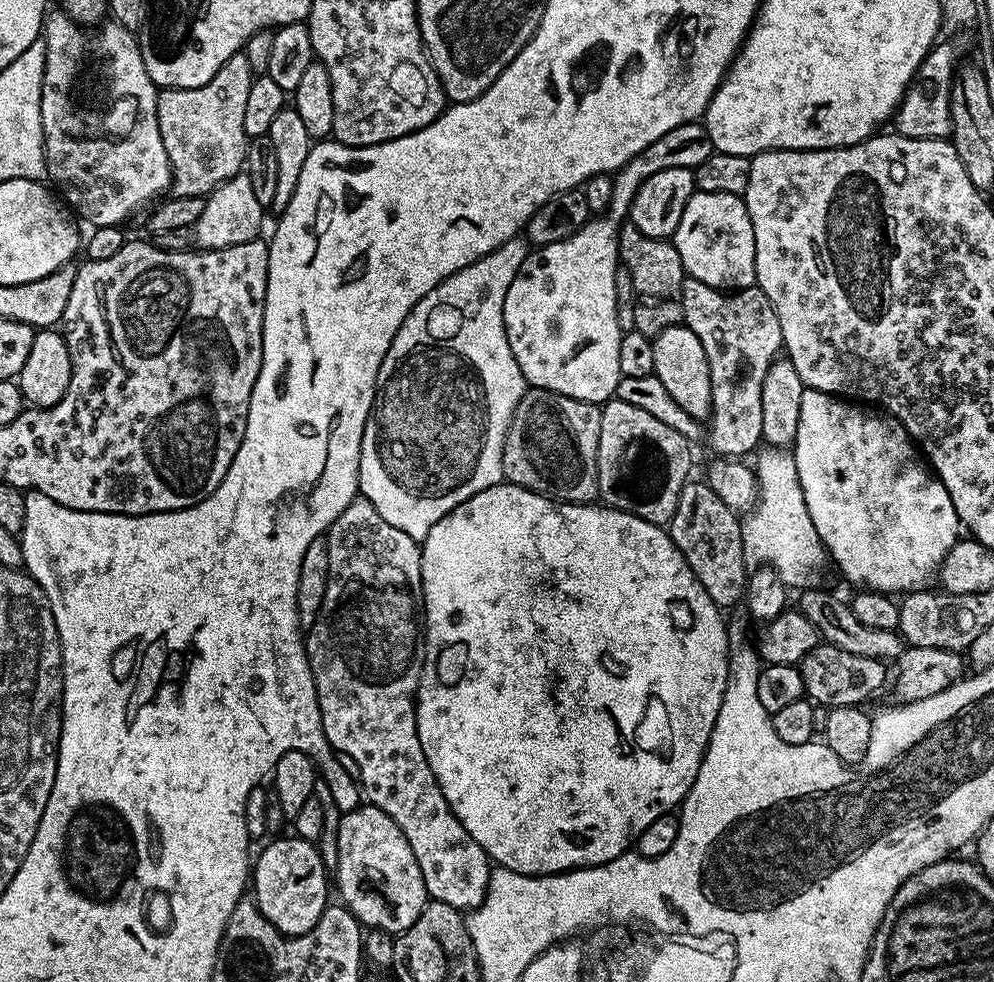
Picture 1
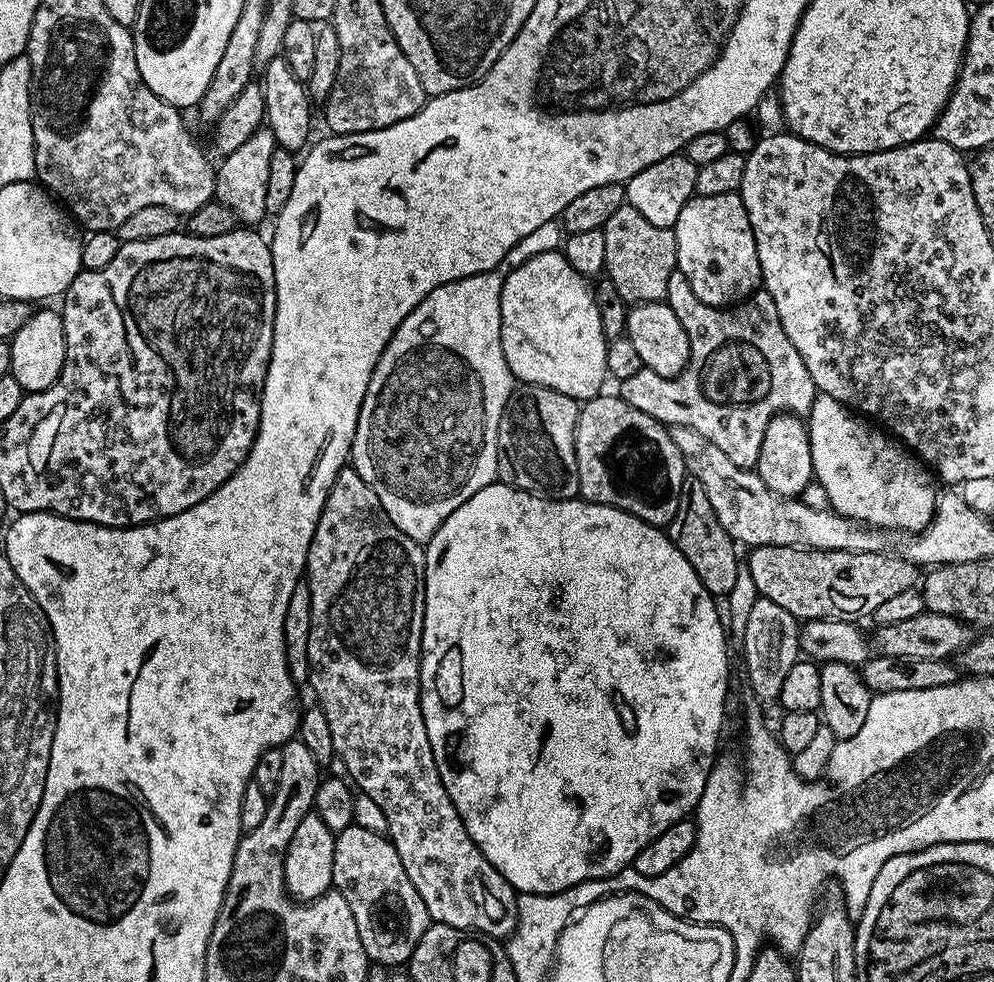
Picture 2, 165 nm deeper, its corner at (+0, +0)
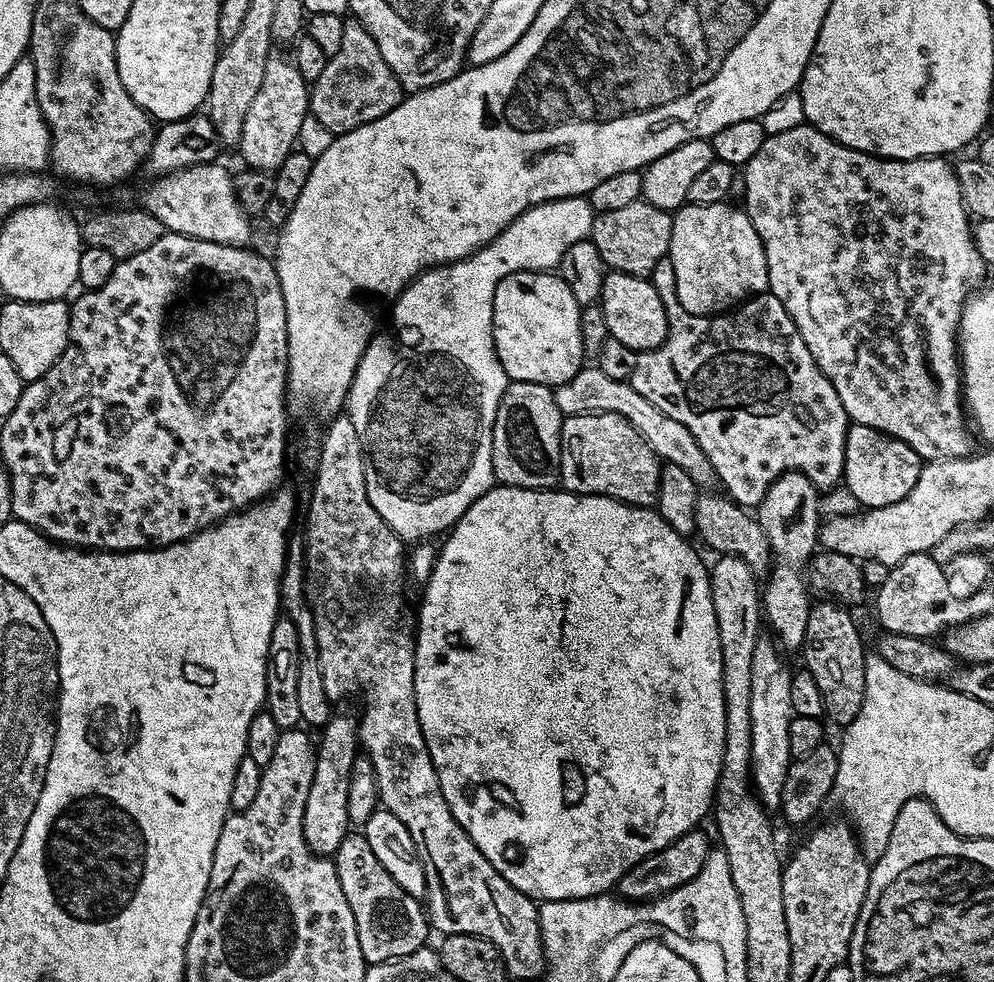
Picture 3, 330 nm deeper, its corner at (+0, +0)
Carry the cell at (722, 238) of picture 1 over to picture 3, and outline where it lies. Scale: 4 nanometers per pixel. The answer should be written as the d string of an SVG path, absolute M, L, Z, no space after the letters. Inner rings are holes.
M732 202L710 206L687 203L684 207L677 208L672 218L672 237L667 259L674 266L678 302L682 302L682 310L695 316L718 316L735 308L750 296L768 292L768 267L762 238L758 238L758 230L754 230L743 207L736 205L735 208Z

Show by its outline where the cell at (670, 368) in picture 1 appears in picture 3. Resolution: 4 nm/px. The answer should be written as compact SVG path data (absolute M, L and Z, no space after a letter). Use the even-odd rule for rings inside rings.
M609 271L602 282L602 294L598 303L602 314L606 314L608 335L618 338L618 342L630 346L637 354L657 348L666 338L668 315L651 279Z

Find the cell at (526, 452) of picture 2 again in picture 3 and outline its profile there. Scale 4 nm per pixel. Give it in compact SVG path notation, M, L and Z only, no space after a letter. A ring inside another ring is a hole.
M538 382L509 383L492 427L492 474L501 485L551 488L560 484L560 421L553 389Z

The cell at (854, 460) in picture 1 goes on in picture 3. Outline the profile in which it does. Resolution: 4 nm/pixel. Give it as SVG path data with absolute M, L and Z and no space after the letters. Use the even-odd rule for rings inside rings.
M849 423L842 484L853 494L860 506L865 509L890 506L890 502L906 498L906 494L910 494L910 490L914 490L918 482L921 467L920 455L906 446L906 442L886 436L870 426Z

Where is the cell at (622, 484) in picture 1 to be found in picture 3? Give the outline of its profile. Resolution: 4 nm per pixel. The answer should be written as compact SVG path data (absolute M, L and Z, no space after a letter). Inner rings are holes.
M587 412L577 416L566 416L560 421L560 484L565 492L576 492L580 496L605 496L646 508L656 503L656 491L660 485L662 461L651 446L618 414L609 412Z

